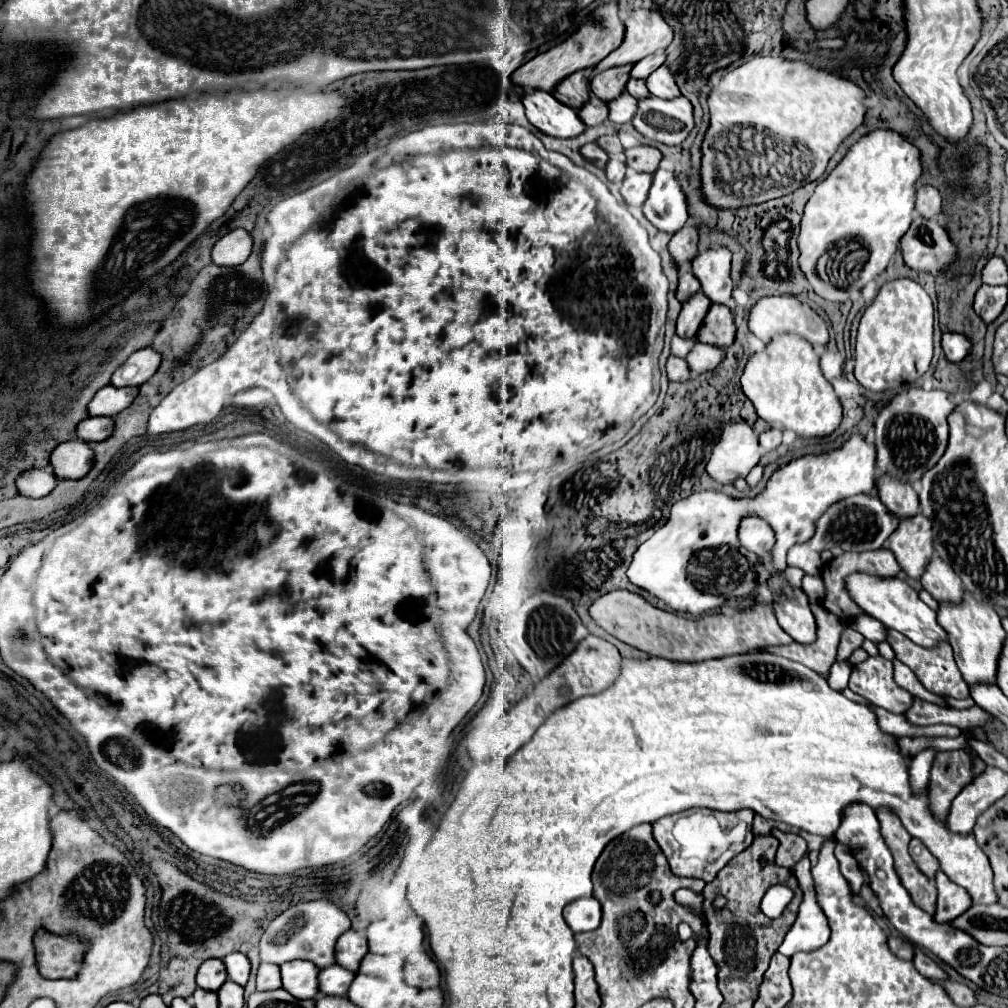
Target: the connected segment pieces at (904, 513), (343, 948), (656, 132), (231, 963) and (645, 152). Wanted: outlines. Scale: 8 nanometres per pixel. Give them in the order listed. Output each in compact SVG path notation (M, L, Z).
M887 474L877 476L877 492L879 500L897 516L911 518L919 514L919 498L911 484L897 482L897 478L889 478Z
M347 930L345 934L341 934L341 938L337 940L335 946L335 958L339 966L345 966L351 972L359 972L359 964L367 954L367 938L365 932L357 932L357 930Z
M655 96L641 98L637 102L633 126L649 140L657 140L667 146L677 146L695 126L693 106L683 96L677 96L673 100L661 100Z
M233 952L233 954L229 954L229 956L223 958L223 964L225 964L225 968L227 968L227 978L229 978L229 980L233 980L233 982L239 984L239 986L245 986L245 984L247 984L251 966L249 966L249 960L247 960L245 954Z
M635 146L625 150L625 164L637 172L655 172L661 160L661 152L653 146Z

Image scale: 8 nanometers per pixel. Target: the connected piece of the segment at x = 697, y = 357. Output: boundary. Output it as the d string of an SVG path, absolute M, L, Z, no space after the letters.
M697 342L693 350L687 354L687 364L689 364L691 374L701 374L701 372L713 370L723 360L723 356L725 352L721 348Z

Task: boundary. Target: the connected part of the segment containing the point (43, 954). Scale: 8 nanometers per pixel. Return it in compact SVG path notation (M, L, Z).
M39 930L34 936L39 972L47 979L70 979L81 968L83 944L75 936L53 936Z

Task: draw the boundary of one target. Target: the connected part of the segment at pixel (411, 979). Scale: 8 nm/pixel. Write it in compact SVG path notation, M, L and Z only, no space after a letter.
M413 952L405 962L405 982L415 988L439 988L439 968L435 962L423 952Z

